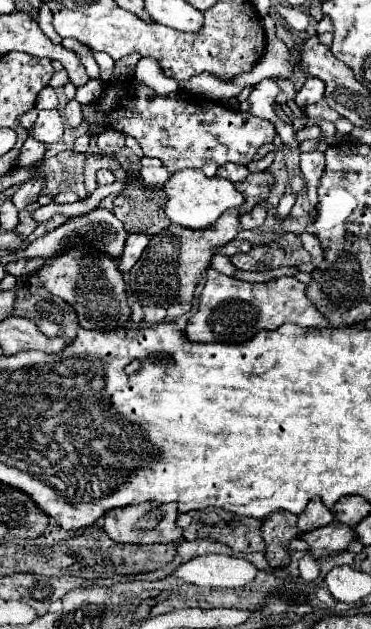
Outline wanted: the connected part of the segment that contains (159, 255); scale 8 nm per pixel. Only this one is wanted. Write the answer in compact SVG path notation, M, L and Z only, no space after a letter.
M267 171L249 173L245 181L237 183L237 187L247 187L247 201L237 211L223 213L223 217L219 217L217 225L213 225L211 229L193 231L181 225L169 225L159 235L153 235L143 255L129 271L131 295L135 295L143 307L151 307L151 305L169 307L173 303L193 303L195 287L201 281L203 273L209 269L209 261L211 261L211 255L215 253L215 247L229 243L239 233L241 213L247 213L253 205L267 199L271 185L273 185L273 177Z

